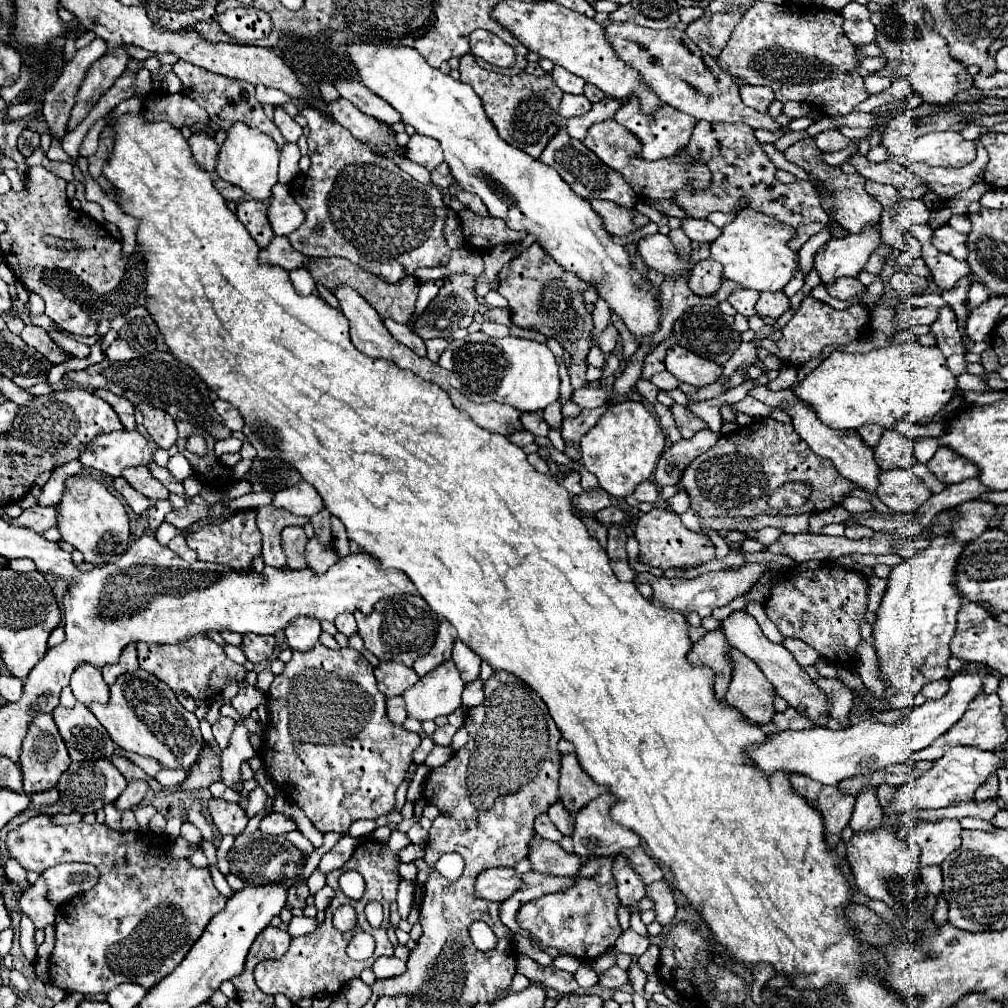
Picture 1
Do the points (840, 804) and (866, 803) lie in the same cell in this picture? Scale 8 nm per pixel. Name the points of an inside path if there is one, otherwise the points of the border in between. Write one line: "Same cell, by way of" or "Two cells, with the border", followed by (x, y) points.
Two cells, with the border (849, 825), (849, 820), (851, 819), (853, 813), (853, 806), (855, 805), (856, 797)

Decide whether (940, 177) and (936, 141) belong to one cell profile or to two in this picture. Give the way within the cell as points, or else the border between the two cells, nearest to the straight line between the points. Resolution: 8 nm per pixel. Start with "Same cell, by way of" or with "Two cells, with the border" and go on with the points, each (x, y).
Two cells, with the border (907, 164), (927, 163), (928, 165), (936, 167), (960, 168), (975, 161), (977, 151), (976, 141)

